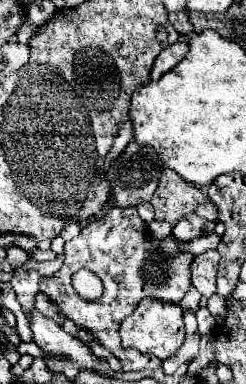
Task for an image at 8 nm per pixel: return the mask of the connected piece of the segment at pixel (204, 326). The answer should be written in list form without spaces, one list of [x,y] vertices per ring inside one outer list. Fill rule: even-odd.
[[[196,311],[196,319],[200,335],[208,335],[216,327],[216,319],[210,315],[210,311]]]

